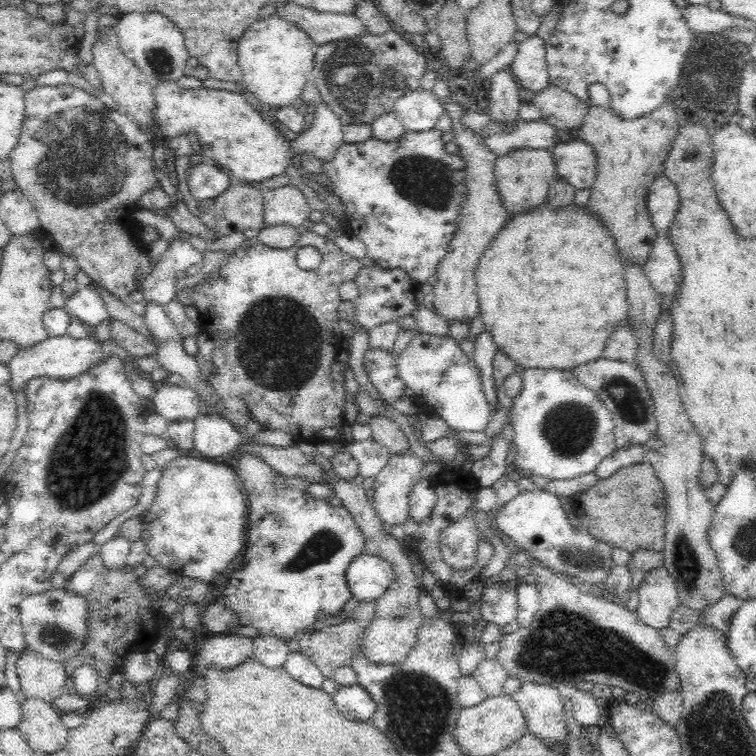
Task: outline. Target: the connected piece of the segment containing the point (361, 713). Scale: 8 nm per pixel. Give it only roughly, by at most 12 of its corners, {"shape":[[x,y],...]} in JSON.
{"shape":[[358,683],[333,696],[344,716],[370,721],[376,701]]}

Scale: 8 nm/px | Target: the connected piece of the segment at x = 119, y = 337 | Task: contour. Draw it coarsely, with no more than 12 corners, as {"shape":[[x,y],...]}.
{"shape":[[110,319],[111,339],[132,358],[157,355],[147,336]]}

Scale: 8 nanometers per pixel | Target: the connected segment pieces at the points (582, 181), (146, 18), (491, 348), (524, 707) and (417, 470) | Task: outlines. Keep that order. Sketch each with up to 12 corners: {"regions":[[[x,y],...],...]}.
{"regions":[[[579,140],[551,151],[557,178],[576,190],[596,178],[596,153]],[[160,12],[115,27],[122,53],[158,82],[184,76],[184,35]],[[482,330],[475,341],[473,360],[481,373],[484,395],[496,412],[498,400],[493,374],[497,347]],[[524,681],[511,697],[528,732],[566,741],[567,691]],[[412,451],[391,455],[374,478],[382,525],[409,519],[409,494],[425,463]]]}

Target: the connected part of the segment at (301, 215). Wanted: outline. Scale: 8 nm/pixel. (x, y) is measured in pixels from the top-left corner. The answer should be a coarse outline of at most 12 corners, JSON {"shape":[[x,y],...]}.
{"shape":[[298,187],[263,191],[263,226],[301,226],[310,205]]}

